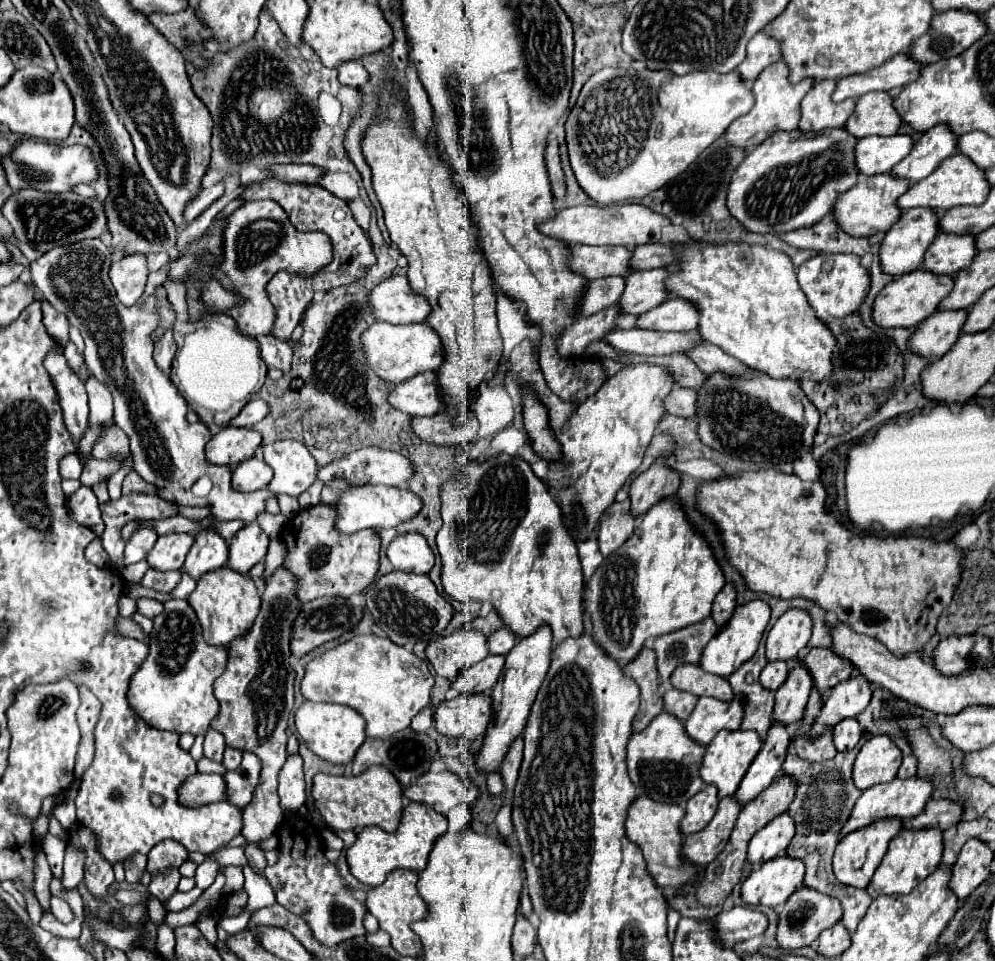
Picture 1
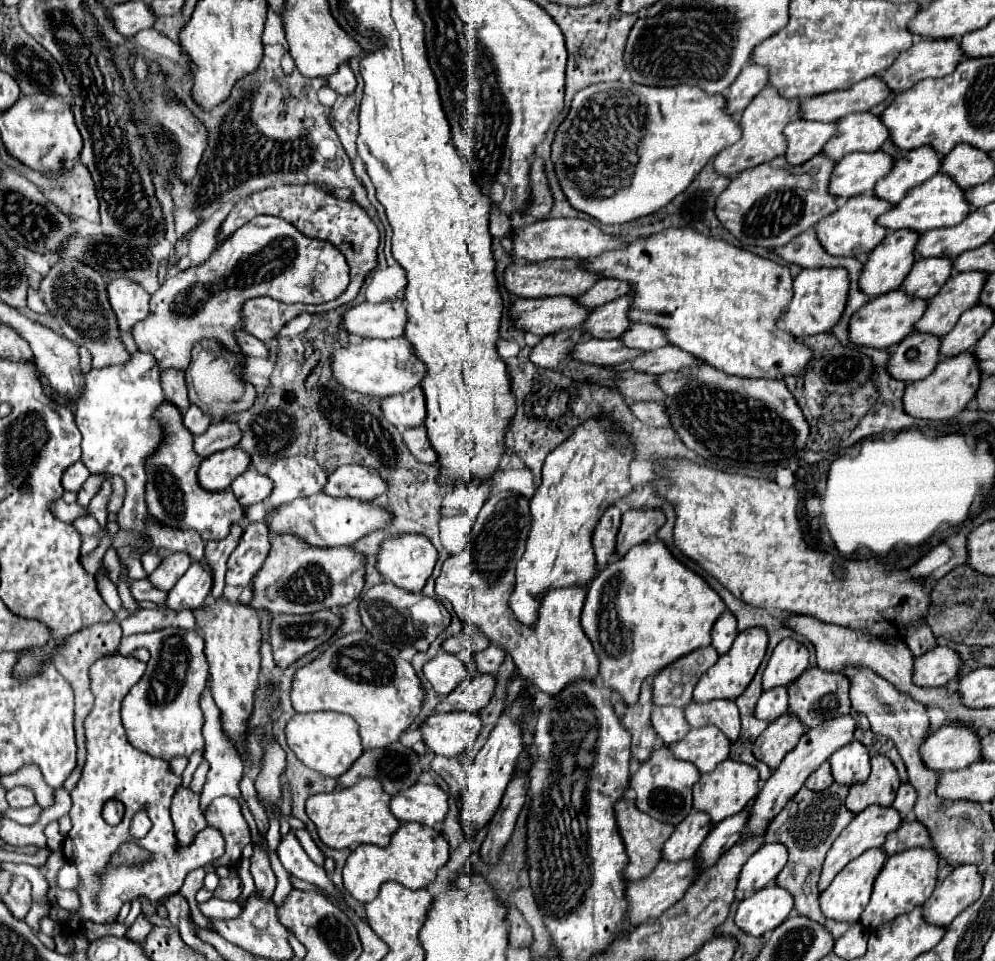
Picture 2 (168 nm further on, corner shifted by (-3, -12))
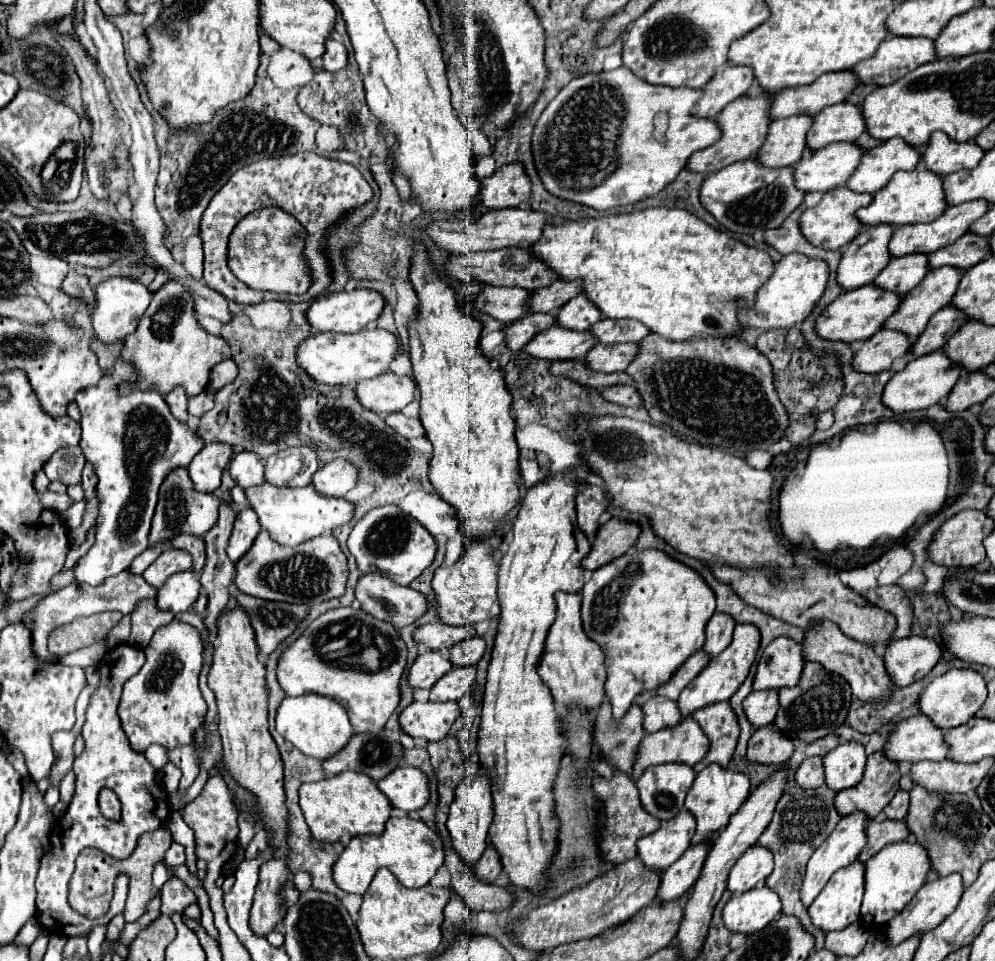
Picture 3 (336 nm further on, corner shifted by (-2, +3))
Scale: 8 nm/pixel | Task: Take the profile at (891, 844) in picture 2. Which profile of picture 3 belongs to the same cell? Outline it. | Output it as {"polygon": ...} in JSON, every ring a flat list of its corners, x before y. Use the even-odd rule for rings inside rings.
{"polygon":[[886,818,872,820,868,824,868,828,866,828,866,834,868,832,870,832,868,844,864,846,864,850,858,856,862,862,866,862,870,856,874,856,884,846,906,840,908,834,910,834,910,830,906,828,906,822,904,820,886,820]]}

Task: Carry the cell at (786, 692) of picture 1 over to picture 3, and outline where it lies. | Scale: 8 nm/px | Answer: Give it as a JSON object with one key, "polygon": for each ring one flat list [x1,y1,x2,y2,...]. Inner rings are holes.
{"polygon":[[772,724,756,728,748,742,748,760,762,764,784,764,790,760,794,744,788,736,782,736]]}

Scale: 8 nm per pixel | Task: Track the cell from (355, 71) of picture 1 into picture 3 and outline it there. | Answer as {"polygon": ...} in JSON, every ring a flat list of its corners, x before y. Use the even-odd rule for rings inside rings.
{"polygon":[[330,38,330,40,326,42,326,52,324,52,322,60,324,60,324,70,326,70,326,72,340,72,340,70,346,68,346,64,348,64,346,46,344,46,340,40]]}

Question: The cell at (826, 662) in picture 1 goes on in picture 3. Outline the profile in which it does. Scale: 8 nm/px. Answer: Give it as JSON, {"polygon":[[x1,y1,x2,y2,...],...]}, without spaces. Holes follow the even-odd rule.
{"polygon":[[808,660,804,664,800,682,794,688,780,690,780,710,776,714,774,724,790,738,814,742,816,738,826,736,828,732,832,732,836,726,840,726,846,720,850,702,852,702,850,684,846,684,846,680,840,674,826,672,822,664]]}

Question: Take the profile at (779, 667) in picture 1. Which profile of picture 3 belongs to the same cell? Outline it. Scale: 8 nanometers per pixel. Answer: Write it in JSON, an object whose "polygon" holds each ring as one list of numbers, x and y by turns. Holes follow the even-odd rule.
{"polygon":[[750,692,744,700,744,712,756,728,772,724,778,712,778,692]]}

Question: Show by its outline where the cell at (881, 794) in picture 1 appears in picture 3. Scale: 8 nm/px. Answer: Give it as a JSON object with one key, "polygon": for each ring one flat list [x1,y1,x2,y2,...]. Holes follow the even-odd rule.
{"polygon":[[852,812,850,816,844,816,838,826,834,828,834,832,816,848,816,852,812,854,808,868,806,868,806,876,804,876,804,884,802,884,802,902,804,906,810,906,812,900,822,892,822,888,826,886,826,882,830,880,830,876,852,864,858,858,858,852,862,852,862,844,866,844,866,824,870,822,870,818,864,812]]}

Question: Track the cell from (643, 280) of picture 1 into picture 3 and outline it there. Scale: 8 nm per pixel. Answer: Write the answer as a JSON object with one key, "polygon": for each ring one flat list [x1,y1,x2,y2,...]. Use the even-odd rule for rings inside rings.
{"polygon":[[578,294,560,308,558,326,570,330,590,330,590,326,600,318,602,314,598,312,598,308,594,308,594,304,590,304,590,298,586,294]]}

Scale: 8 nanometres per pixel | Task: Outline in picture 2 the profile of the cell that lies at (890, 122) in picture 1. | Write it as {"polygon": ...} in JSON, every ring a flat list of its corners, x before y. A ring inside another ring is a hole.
{"polygon":[[851,113,837,121,835,135,825,143,823,155,839,161,853,151,877,151,887,139,887,129,879,123,879,117,871,113]]}

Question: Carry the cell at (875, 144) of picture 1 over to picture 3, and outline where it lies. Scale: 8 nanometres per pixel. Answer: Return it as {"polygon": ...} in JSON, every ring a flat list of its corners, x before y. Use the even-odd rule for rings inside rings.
{"polygon":[[834,142,822,150,816,150,810,160,794,164,796,186,802,192,832,190,846,184,854,168,862,162,864,150,854,142]]}

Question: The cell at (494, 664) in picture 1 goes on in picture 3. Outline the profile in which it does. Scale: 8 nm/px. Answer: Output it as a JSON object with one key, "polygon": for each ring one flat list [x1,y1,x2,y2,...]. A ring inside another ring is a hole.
{"polygon":[[476,666,454,668,434,684,434,688,430,692,430,700,432,702,460,700,466,692,472,690,474,682,476,682]]}

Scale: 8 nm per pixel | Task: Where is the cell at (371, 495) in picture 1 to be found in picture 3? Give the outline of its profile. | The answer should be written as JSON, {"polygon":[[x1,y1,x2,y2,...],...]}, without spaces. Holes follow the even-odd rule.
{"polygon":[[268,482,248,488,246,498,254,512,260,518,260,526,270,532,272,540,284,546,296,546,306,540,312,540,320,534,326,534,328,530,332,532,334,528,348,524,354,516,354,504,344,500,344,498,328,498,316,492,312,484,304,488,276,488]]}

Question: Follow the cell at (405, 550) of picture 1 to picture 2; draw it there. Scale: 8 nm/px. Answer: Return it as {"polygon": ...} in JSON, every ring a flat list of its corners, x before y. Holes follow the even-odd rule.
{"polygon":[[405,533,405,535,387,537,381,543,375,559,377,559,375,569,381,573,383,581,391,581,391,583,395,583,397,587,401,587,409,593,419,593,421,587,425,585,425,581,433,573,433,567,437,563,437,551,427,537,415,535,415,533]]}

